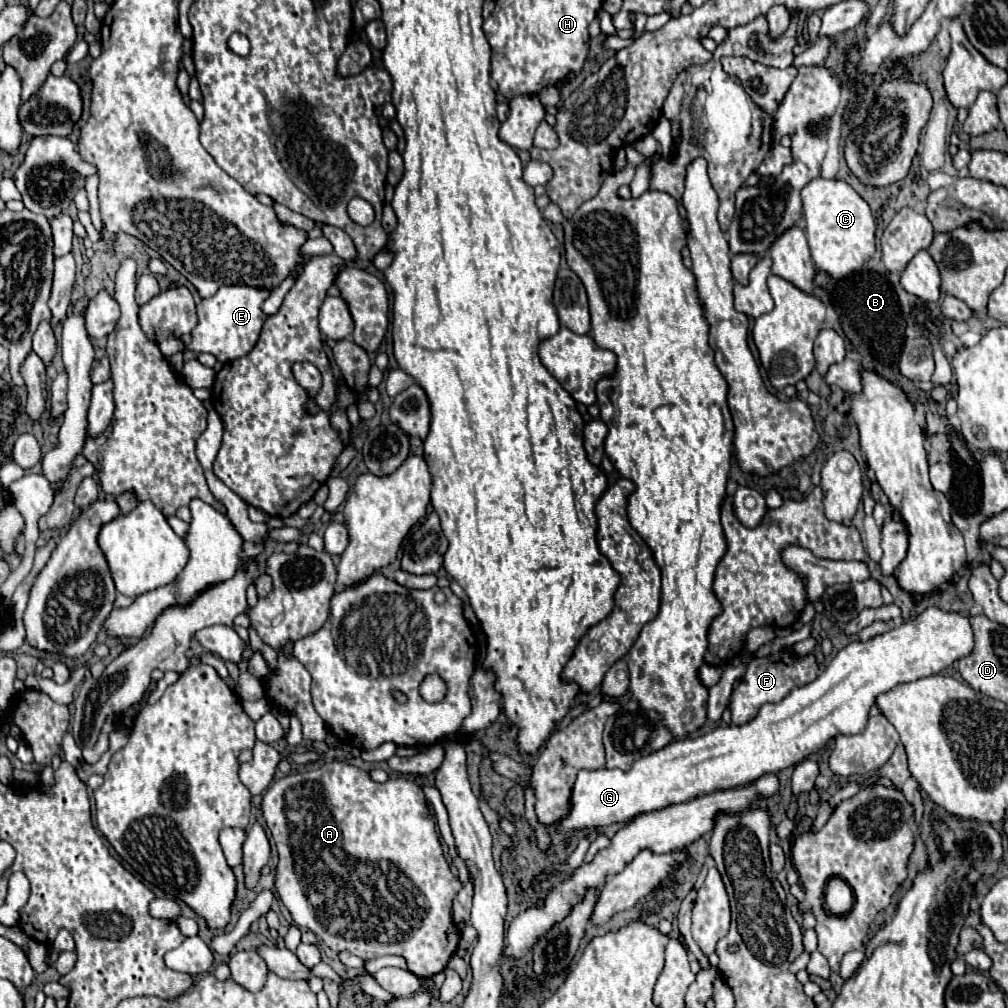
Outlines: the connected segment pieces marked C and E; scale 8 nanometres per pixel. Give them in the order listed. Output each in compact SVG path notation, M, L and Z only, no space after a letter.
M816 177L802 189L804 221L810 253L818 271L826 271L834 279L842 279L858 271L866 259L874 255L876 221L870 205L842 179Z
M222 285L216 295L200 301L200 305L198 305L198 325L196 325L196 329L192 331L190 349L192 349L194 353L210 353L210 355L214 355L220 363L234 361L234 359L240 359L240 357L248 355L248 353L252 351L252 347L256 345L256 341L258 341L258 337L260 337L260 331L262 331L262 325L264 325L264 321L266 321L266 313L262 311L262 303L270 297L270 293L272 293L272 289L268 289L268 287Z

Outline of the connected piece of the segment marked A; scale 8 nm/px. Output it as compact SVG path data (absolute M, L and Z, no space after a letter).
M334 761L334 763L326 763L320 769L314 769L314 771L302 773L302 775L290 773L286 777L278 779L264 793L260 809L262 809L262 817L264 817L272 837L276 841L276 849L278 849L278 857L280 857L278 865L276 865L274 887L278 891L280 901L286 905L294 923L300 929L310 929L320 941L324 941L336 953L350 951L362 959L374 959L374 957L382 957L382 955L400 955L406 959L408 971L412 971L418 977L432 977L446 969L448 961L452 959L452 955L460 943L460 929L456 927L456 923L452 919L452 899L462 889L462 883L450 871L450 865L442 853L440 839L436 835L436 823L432 819L428 801L416 783L412 783L408 779L388 779L386 783L374 783L366 771L346 765L346 763L340 763L340 761Z

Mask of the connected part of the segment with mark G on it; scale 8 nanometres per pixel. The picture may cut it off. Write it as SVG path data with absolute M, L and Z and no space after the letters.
M928 607L918 617L888 633L850 643L838 651L826 671L812 683L794 689L776 705L764 705L758 715L744 725L718 727L696 739L686 737L672 741L668 749L640 757L628 773L620 769L580 771L572 789L572 809L570 815L560 821L560 831L624 823L634 815L664 809L672 803L684 803L718 789L732 789L756 781L766 773L792 767L838 733L860 733L880 693L888 693L900 683L936 675L954 661L968 657L972 649L974 637L968 615Z

